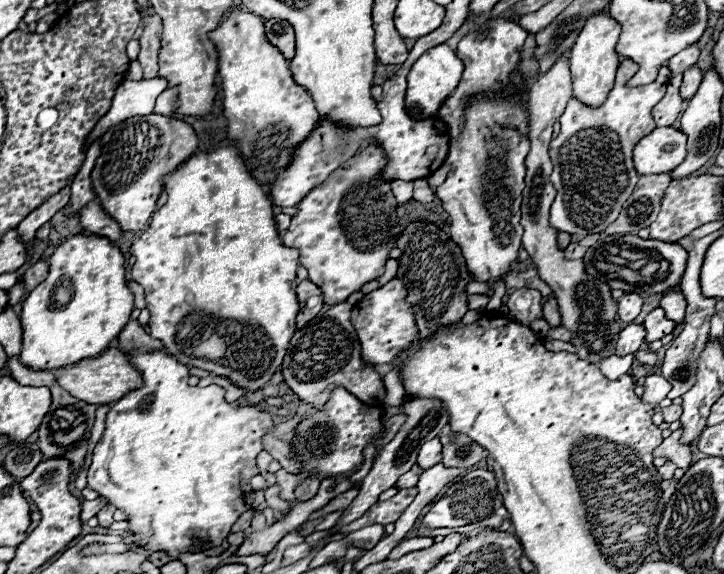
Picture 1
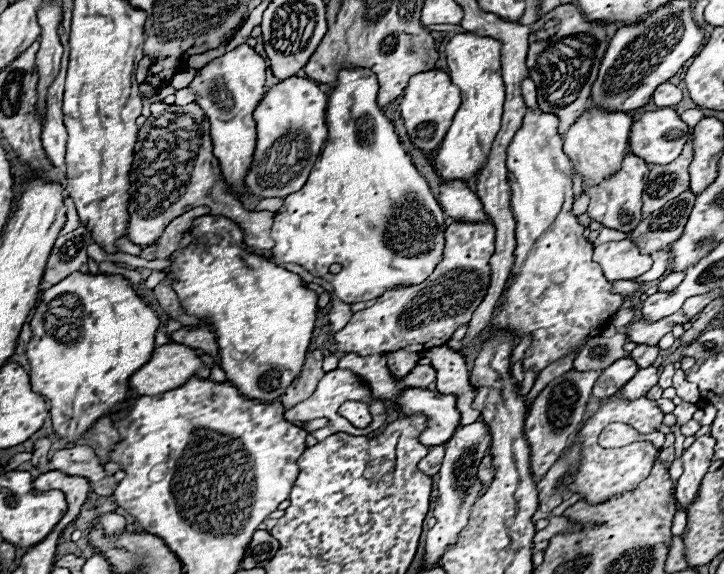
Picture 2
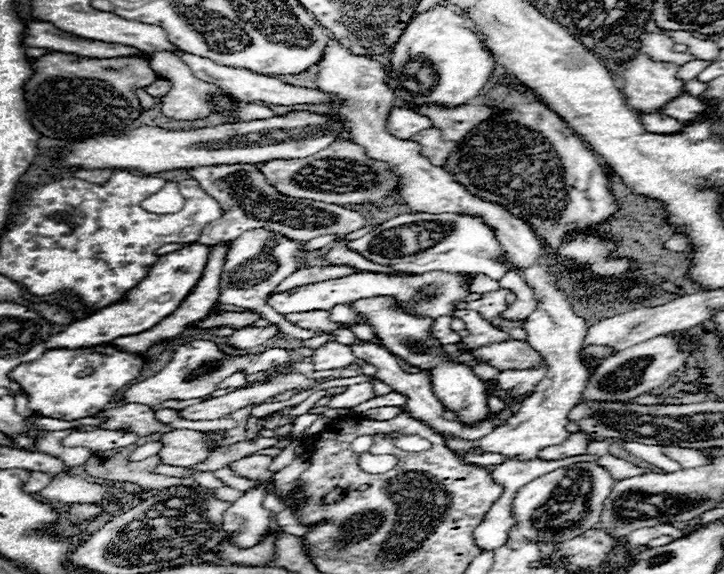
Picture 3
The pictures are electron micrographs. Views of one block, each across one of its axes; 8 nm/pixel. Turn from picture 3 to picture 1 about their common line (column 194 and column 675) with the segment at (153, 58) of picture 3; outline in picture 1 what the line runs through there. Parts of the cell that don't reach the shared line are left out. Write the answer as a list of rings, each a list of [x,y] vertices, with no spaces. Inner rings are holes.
[[[674,76],[668,82],[668,92],[664,94],[664,98],[654,106],[652,116],[656,120],[658,126],[672,126],[672,122],[678,118],[678,114],[682,112],[682,98],[678,94],[682,76]]]

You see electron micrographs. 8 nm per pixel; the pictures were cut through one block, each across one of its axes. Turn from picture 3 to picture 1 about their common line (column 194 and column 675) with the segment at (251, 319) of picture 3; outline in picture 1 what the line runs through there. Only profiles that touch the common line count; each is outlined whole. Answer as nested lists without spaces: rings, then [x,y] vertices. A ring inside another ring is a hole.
[[[656,308],[656,310],[652,310],[652,312],[646,316],[646,320],[644,320],[642,326],[644,326],[646,332],[648,332],[648,334],[646,334],[646,342],[650,344],[650,342],[660,340],[660,338],[664,338],[666,334],[670,334],[670,332],[674,330],[676,322],[668,320],[668,318],[664,316],[664,310],[662,310],[662,308]]]

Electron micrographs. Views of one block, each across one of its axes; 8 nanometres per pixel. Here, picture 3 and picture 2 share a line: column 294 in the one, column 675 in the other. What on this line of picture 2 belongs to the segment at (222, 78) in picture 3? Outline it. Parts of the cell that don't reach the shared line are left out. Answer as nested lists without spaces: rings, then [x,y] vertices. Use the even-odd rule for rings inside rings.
[[[664,82],[664,84],[660,84],[660,86],[656,88],[652,100],[656,102],[658,108],[674,106],[674,104],[678,104],[678,102],[682,100],[682,92],[680,92],[678,86],[674,86],[674,84],[670,84],[670,82]]]

